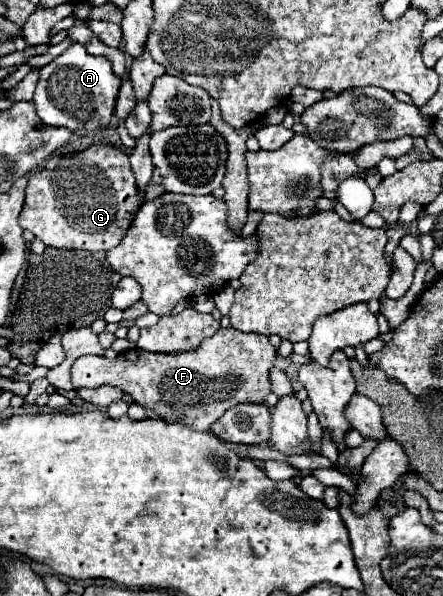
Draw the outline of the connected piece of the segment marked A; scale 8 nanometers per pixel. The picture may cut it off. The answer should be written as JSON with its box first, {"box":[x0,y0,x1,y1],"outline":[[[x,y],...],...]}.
{"box":[32,43,122,131],"outline":[[[74,43],[40,69],[32,101],[46,125],[60,125],[70,131],[96,131],[110,123],[120,83],[122,81],[118,81],[118,75],[112,71],[108,57],[90,55],[80,43]]]}

